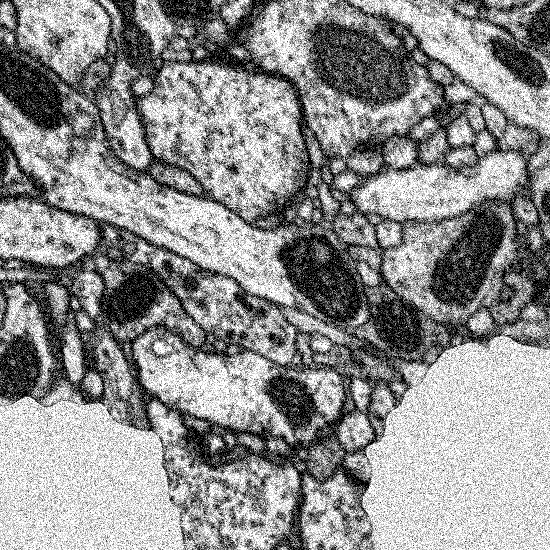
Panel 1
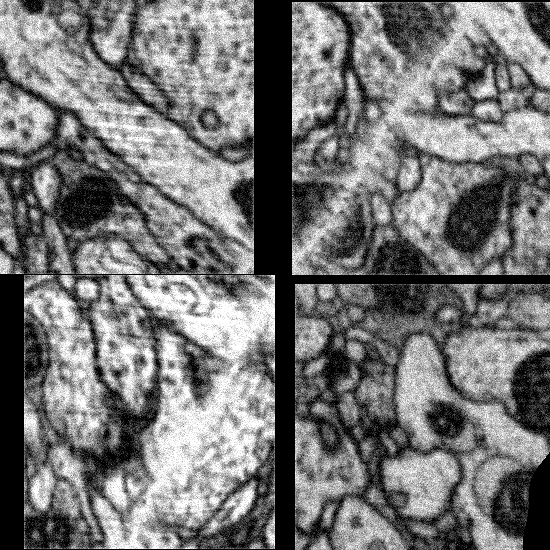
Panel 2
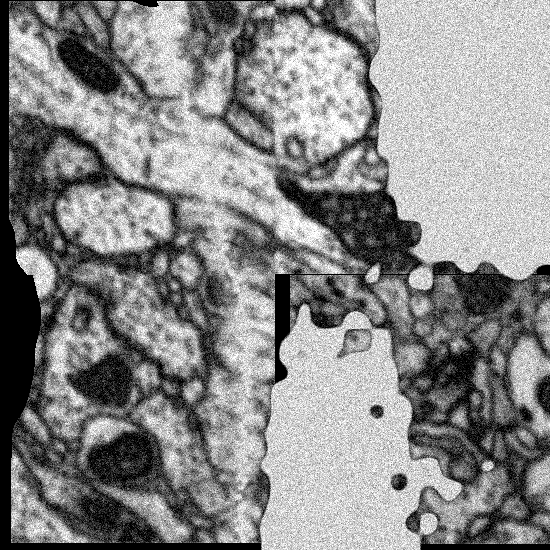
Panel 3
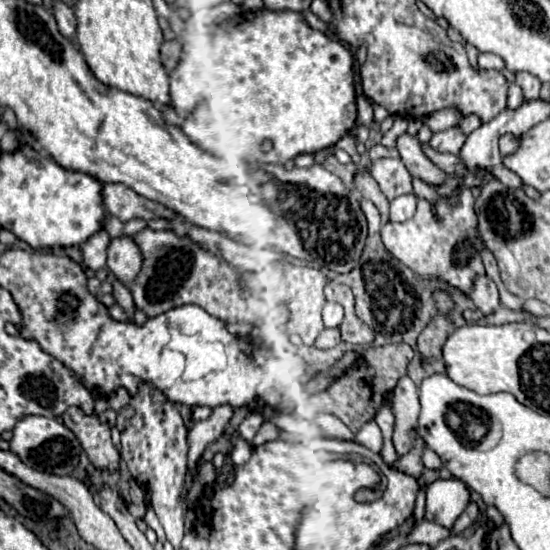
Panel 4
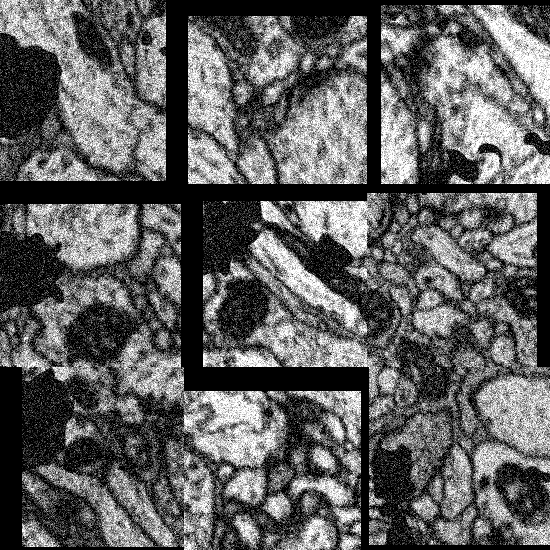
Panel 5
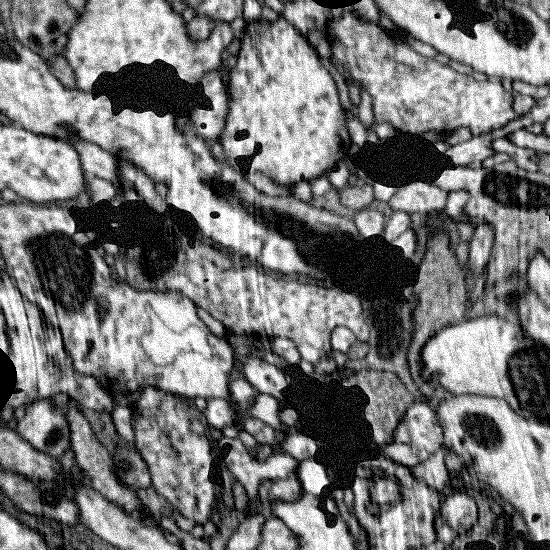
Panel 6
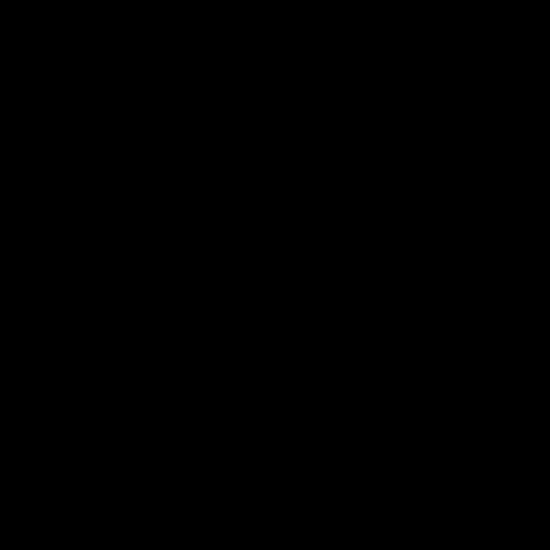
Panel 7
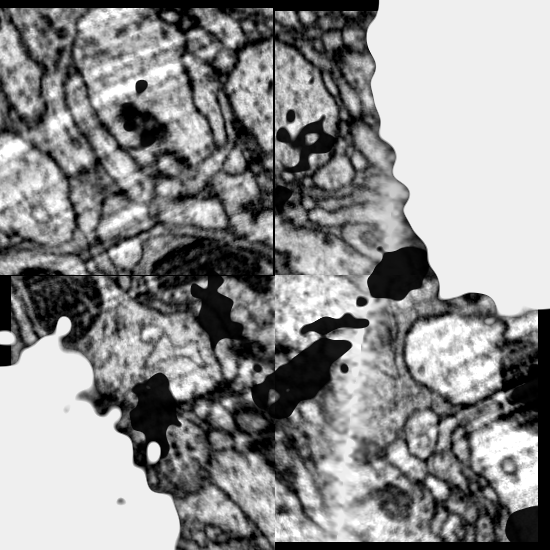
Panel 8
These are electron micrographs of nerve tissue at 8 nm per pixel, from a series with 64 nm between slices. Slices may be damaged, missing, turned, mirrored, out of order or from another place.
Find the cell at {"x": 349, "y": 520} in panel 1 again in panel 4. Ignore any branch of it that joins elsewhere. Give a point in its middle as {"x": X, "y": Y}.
{"x": 350, "y": 531}

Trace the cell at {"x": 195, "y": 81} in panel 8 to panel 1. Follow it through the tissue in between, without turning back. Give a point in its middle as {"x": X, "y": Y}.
{"x": 178, "y": 179}

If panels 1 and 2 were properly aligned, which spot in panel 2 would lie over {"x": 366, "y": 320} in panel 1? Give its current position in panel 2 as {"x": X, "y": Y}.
{"x": 372, "y": 268}

